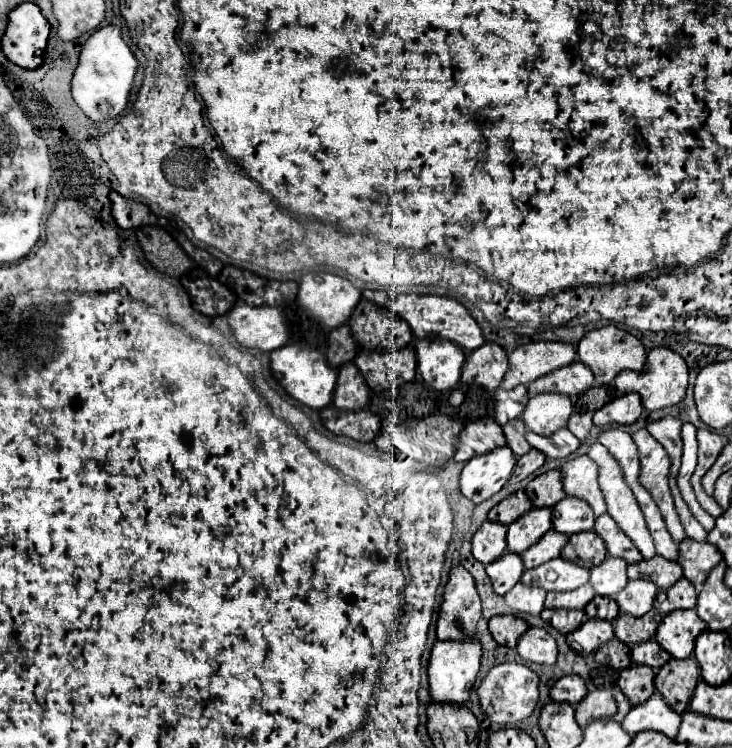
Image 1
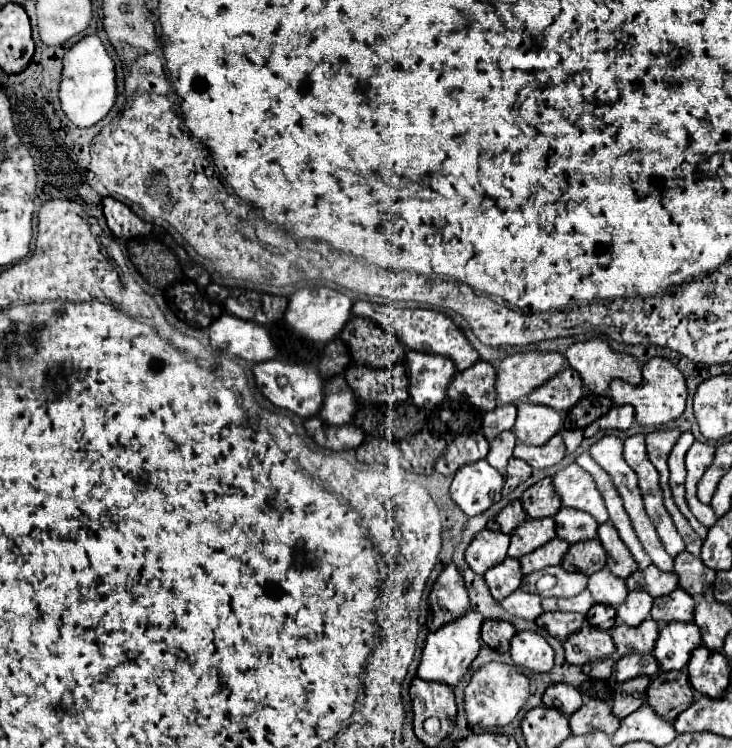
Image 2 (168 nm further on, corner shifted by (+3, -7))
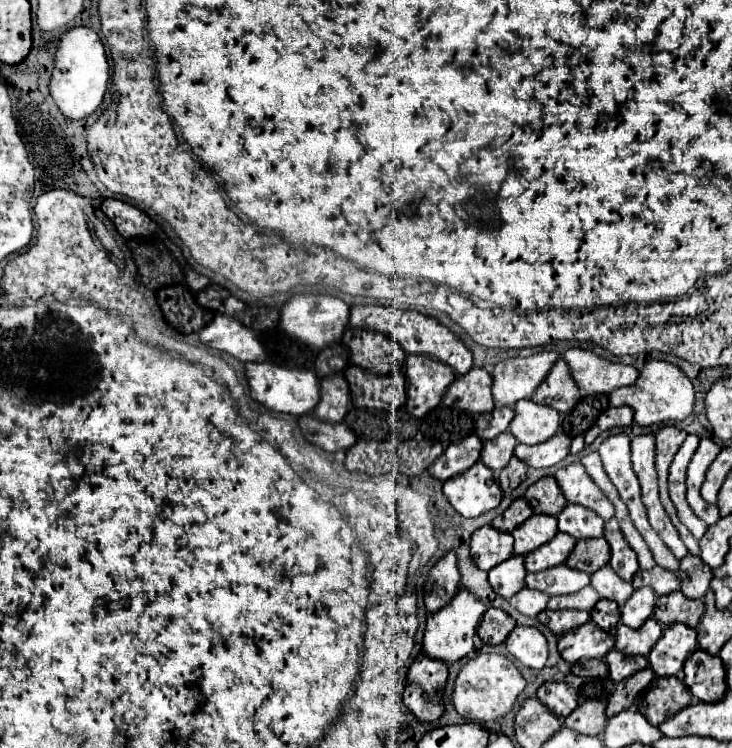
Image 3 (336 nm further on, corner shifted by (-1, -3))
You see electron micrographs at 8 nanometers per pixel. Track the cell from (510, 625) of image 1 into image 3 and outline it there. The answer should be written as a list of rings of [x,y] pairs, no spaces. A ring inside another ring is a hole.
[[[491,607],[483,613],[483,619],[477,627],[477,635],[487,645],[499,645],[507,639],[507,635],[513,631],[513,627],[515,627],[515,619],[509,613]]]

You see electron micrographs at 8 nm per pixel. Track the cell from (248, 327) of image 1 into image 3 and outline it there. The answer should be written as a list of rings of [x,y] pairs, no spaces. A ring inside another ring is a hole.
[[[225,315],[215,317],[207,327],[203,327],[199,333],[199,339],[201,339],[201,343],[205,343],[217,351],[225,351],[243,363],[247,363],[247,361],[259,363],[259,361],[267,359],[265,349],[257,341],[253,331]]]

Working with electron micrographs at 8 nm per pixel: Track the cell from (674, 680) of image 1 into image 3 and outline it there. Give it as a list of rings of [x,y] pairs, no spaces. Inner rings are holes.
[[[657,677],[651,687],[639,695],[637,709],[651,725],[661,725],[665,719],[673,717],[677,711],[691,703],[691,693],[677,677]]]

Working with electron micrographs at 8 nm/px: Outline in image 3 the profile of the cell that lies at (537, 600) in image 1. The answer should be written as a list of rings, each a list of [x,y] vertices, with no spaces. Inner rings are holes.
[[[523,587],[519,593],[515,593],[515,595],[509,599],[509,603],[511,603],[519,613],[523,613],[523,615],[527,615],[527,617],[537,617],[537,615],[547,607],[547,601],[549,601],[547,593],[539,593],[539,591],[535,591],[535,589],[527,589],[527,587]]]

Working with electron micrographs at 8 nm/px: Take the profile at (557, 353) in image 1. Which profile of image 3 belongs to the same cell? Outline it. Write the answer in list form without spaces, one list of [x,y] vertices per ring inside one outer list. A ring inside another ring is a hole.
[[[543,351],[527,359],[507,359],[497,363],[491,373],[495,407],[513,407],[521,399],[531,399],[533,391],[543,383],[557,359],[557,353]]]

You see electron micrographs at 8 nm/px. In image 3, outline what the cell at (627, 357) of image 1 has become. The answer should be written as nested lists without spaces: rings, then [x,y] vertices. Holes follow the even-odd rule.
[[[567,349],[563,359],[567,361],[569,371],[577,387],[581,389],[581,395],[611,393],[617,387],[635,383],[639,377],[639,371],[635,367],[611,363],[585,349]]]

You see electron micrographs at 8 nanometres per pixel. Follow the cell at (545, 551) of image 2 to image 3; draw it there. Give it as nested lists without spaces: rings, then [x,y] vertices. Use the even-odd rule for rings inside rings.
[[[557,533],[551,541],[547,541],[545,545],[541,545],[539,549],[535,549],[525,557],[525,569],[529,573],[535,573],[549,567],[557,567],[567,561],[567,555],[573,551],[573,547],[575,539],[571,535]]]

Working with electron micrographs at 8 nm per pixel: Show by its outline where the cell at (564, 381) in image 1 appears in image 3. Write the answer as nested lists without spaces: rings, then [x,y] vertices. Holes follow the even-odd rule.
[[[559,359],[553,365],[553,369],[545,377],[545,381],[537,387],[537,391],[531,397],[531,401],[553,407],[559,413],[571,411],[571,407],[575,407],[575,403],[579,403],[579,399],[581,399],[579,387],[575,385],[575,381],[569,373],[569,367],[563,359]]]

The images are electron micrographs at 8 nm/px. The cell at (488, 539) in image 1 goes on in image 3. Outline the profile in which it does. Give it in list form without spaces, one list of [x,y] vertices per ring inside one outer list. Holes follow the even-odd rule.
[[[491,525],[475,531],[471,539],[471,559],[483,571],[493,569],[495,565],[507,561],[513,555],[513,537],[511,533],[495,531]]]

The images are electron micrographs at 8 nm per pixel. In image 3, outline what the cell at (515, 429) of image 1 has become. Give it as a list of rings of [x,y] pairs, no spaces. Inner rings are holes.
[[[501,433],[499,437],[483,443],[483,451],[481,451],[479,461],[485,463],[487,467],[491,467],[491,471],[499,473],[501,467],[505,467],[509,463],[509,459],[513,457],[515,445],[517,445],[517,441],[513,435]]]

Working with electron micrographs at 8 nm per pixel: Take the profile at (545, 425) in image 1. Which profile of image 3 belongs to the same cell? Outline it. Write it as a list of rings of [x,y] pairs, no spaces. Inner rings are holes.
[[[523,399],[515,405],[515,417],[509,423],[509,431],[523,445],[537,445],[551,439],[557,433],[559,425],[561,417],[553,407]]]

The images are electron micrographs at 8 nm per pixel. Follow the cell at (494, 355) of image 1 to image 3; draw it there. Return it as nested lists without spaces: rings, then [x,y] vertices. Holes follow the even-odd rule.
[[[471,369],[465,375],[459,375],[445,393],[443,405],[457,407],[469,413],[487,413],[493,409],[491,397],[491,375],[485,369]]]

